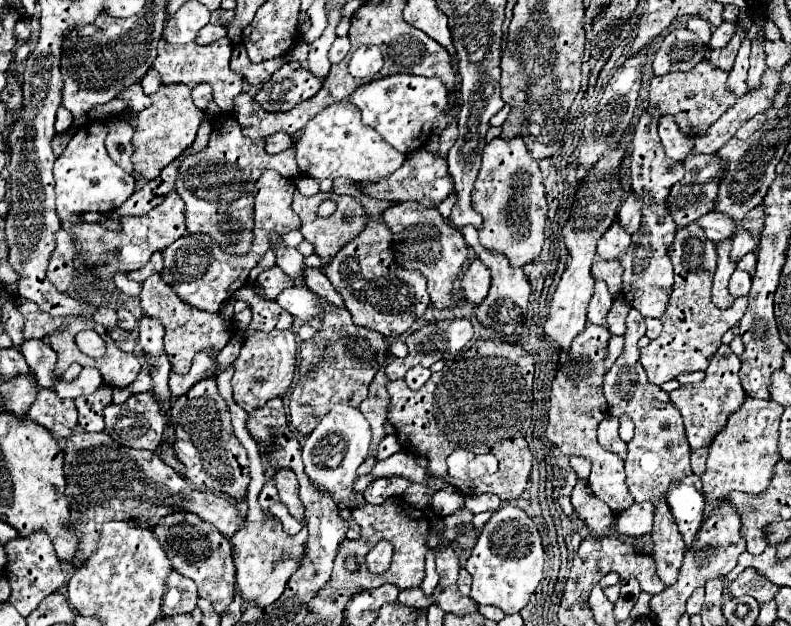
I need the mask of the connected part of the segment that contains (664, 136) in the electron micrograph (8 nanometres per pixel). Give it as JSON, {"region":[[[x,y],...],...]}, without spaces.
{"region":[[[663,115],[659,119],[659,137],[665,147],[667,157],[671,157],[675,161],[683,161],[693,147],[691,137],[687,137],[685,133],[679,131],[679,127],[677,127],[675,119],[671,119],[671,115]]]}

